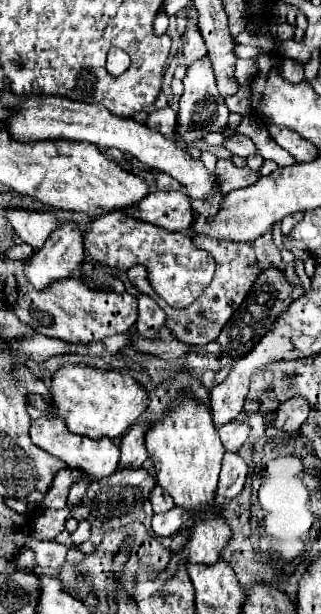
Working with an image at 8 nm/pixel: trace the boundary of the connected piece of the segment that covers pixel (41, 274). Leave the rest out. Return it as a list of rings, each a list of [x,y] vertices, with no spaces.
[[[69,220],[57,226],[47,238],[43,248],[31,256],[31,264],[25,270],[29,282],[35,288],[45,288],[53,280],[77,274],[83,262],[83,234],[77,222]]]

